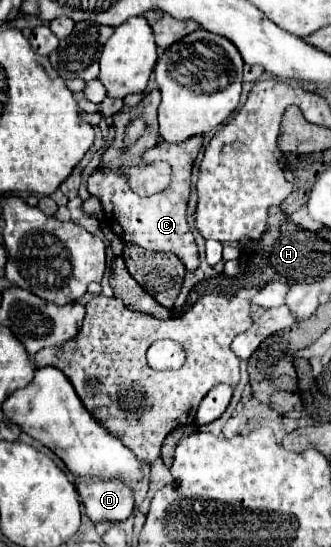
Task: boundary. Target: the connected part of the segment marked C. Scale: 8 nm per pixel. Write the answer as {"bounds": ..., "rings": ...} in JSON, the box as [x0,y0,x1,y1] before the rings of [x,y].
{"bounds":[87,137,203,271],"rings":[[[195,137],[195,139],[187,139],[183,143],[157,143],[157,147],[151,147],[143,159],[147,163],[155,163],[155,161],[165,161],[173,167],[173,177],[171,177],[171,185],[151,197],[140,197],[131,191],[131,187],[127,185],[127,179],[117,177],[115,171],[111,167],[105,169],[97,169],[95,173],[91,173],[89,181],[87,181],[87,189],[91,195],[95,195],[103,209],[105,209],[105,221],[107,225],[125,241],[125,243],[133,243],[139,245],[143,249],[149,251],[169,251],[175,253],[187,271],[195,271],[199,267],[199,257],[197,257],[197,245],[193,239],[193,233],[189,231],[187,225],[187,203],[189,203],[189,193],[191,193],[191,169],[195,163],[195,157],[199,153],[199,147],[203,143],[203,137]]]}

